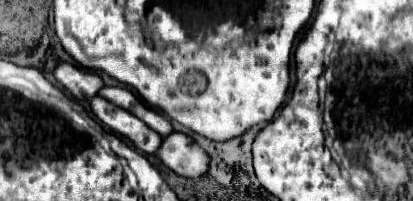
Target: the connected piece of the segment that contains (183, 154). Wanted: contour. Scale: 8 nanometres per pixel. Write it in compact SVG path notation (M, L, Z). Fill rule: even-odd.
M176 131L162 139L156 157L182 177L200 177L208 169L206 153L188 135Z

